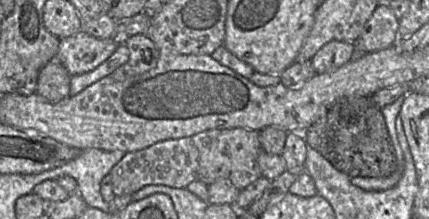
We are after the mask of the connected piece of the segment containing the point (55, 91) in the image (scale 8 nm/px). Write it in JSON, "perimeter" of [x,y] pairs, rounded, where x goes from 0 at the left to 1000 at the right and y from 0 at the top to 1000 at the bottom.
{"perimeter":[[[119,269],[93,324],[82,425],[121,470],[163,438],[166,342],[133,269]]]}

